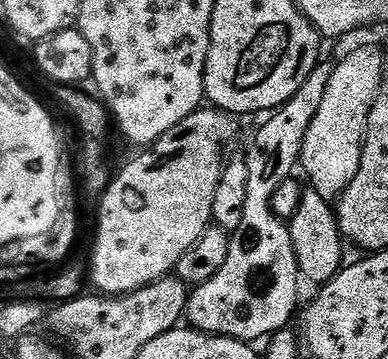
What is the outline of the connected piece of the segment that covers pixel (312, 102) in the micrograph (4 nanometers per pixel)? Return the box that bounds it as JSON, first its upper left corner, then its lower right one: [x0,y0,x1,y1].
[187,60,334,343]

